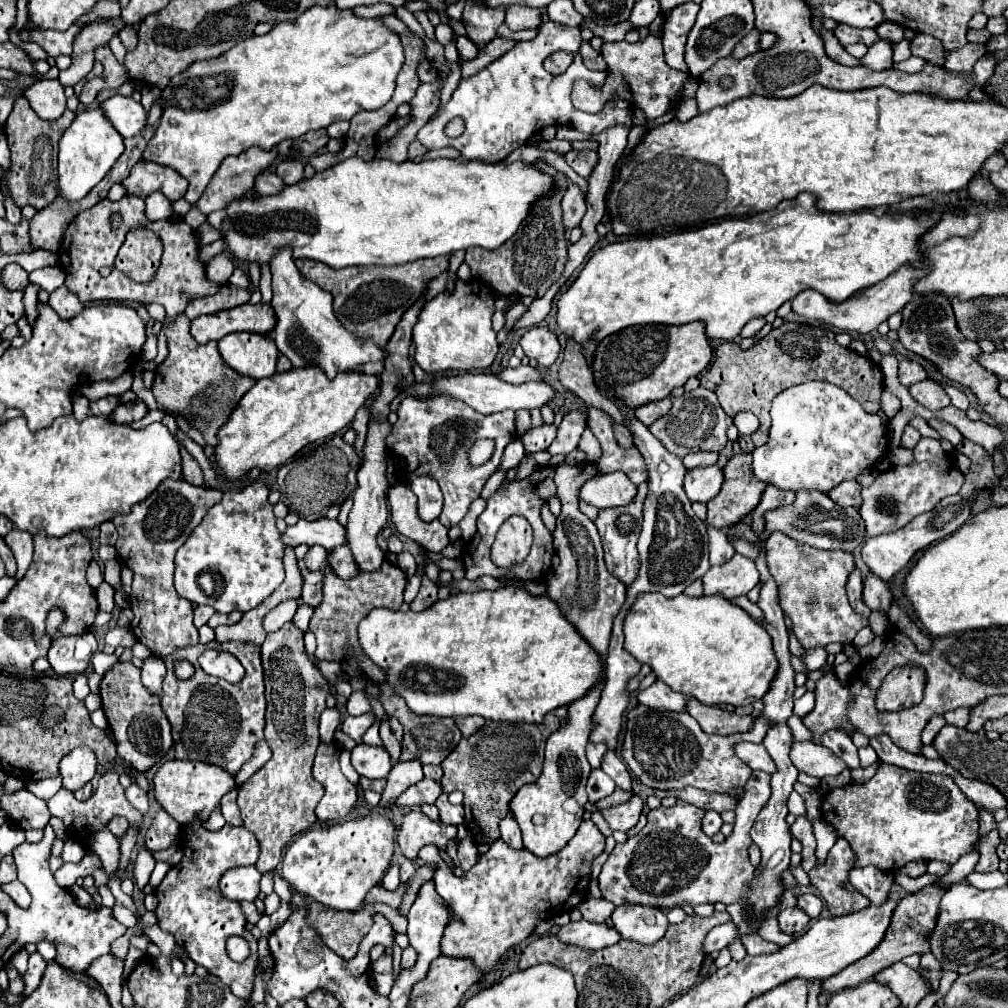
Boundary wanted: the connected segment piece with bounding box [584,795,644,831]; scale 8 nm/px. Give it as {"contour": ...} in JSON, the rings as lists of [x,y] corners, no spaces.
{"contour":[[[634,795],[624,805],[614,805],[614,807],[608,807],[608,809],[598,809],[594,803],[588,801],[584,809],[590,811],[590,813],[600,813],[606,819],[606,823],[610,825],[612,831],[628,831],[628,829],[632,829],[638,823],[642,807],[644,807],[644,801],[638,795]]]}

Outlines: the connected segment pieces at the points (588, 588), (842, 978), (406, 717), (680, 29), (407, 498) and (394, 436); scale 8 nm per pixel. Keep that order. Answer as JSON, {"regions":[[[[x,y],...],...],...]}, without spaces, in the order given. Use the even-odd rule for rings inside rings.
{"regions":[[[[591,465],[556,467],[554,483],[558,491],[558,499],[562,501],[562,513],[556,519],[554,529],[554,549],[560,557],[560,565],[554,571],[552,577],[548,577],[548,595],[560,603],[562,613],[570,623],[580,631],[580,635],[602,655],[606,657],[610,631],[612,631],[612,619],[620,611],[624,597],[626,597],[626,585],[608,573],[604,565],[604,553],[600,535],[596,531],[596,525],[578,509],[578,491],[582,483],[596,477],[596,467]]],[[[928,885],[928,887],[922,887],[920,891],[916,893],[910,893],[906,895],[894,915],[892,915],[892,923],[882,939],[882,943],[866,957],[862,957],[858,963],[852,963],[850,967],[846,967],[846,971],[840,971],[838,975],[822,981],[822,991],[826,993],[838,993],[842,989],[848,989],[848,987],[856,987],[860,985],[862,981],[868,981],[874,977],[874,973],[902,961],[906,955],[912,955],[912,953],[928,953],[930,951],[930,935],[934,931],[934,923],[936,923],[936,917],[938,917],[938,903],[944,895],[944,891],[950,889],[950,887],[942,887],[942,885]]],[[[390,683],[380,685],[380,703],[388,715],[394,715],[404,725],[404,739],[402,739],[402,753],[400,761],[412,761],[420,759],[422,763],[440,765],[448,753],[458,745],[460,731],[452,717],[434,717],[434,715],[418,715],[408,709],[404,699],[390,687]]],[[[682,3],[668,11],[662,27],[662,43],[664,43],[664,57],[666,63],[676,71],[686,71],[684,61],[684,47],[686,47],[686,35],[690,33],[690,27],[694,25],[694,19],[700,11],[698,3]]],[[[396,485],[388,491],[388,505],[390,505],[390,519],[398,533],[416,541],[430,553],[440,553],[448,543],[448,529],[438,521],[422,521],[418,517],[416,495],[410,491],[408,485]]],[[[438,395],[426,401],[416,397],[404,397],[398,407],[398,421],[392,425],[392,431],[386,437],[386,445],[390,453],[398,461],[402,461],[404,467],[408,469],[406,473],[408,481],[424,473],[432,475],[438,481],[444,495],[444,509],[440,513],[440,521],[446,527],[452,527],[466,517],[470,503],[480,495],[486,479],[498,469],[506,445],[514,439],[516,439],[514,411],[482,415],[458,399]],[[476,439],[496,441],[494,455],[480,467],[472,467],[466,459],[466,453]]]]}

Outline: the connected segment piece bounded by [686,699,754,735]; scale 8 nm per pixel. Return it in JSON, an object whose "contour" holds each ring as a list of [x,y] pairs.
{"contour":[[[688,699],[686,713],[690,713],[702,731],[708,731],[708,735],[730,735],[730,733],[742,733],[752,727],[752,717],[740,717],[736,713],[728,713],[720,707],[702,705],[696,699]]]}

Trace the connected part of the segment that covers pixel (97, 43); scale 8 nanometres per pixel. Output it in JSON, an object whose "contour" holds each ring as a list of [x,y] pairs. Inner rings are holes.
{"contour":[[[122,17],[118,19],[108,19],[104,23],[90,23],[86,25],[80,35],[74,39],[74,51],[72,51],[72,65],[60,73],[58,81],[62,85],[76,85],[86,77],[86,73],[94,65],[94,49],[108,45],[114,35],[124,27],[126,23]]]}

